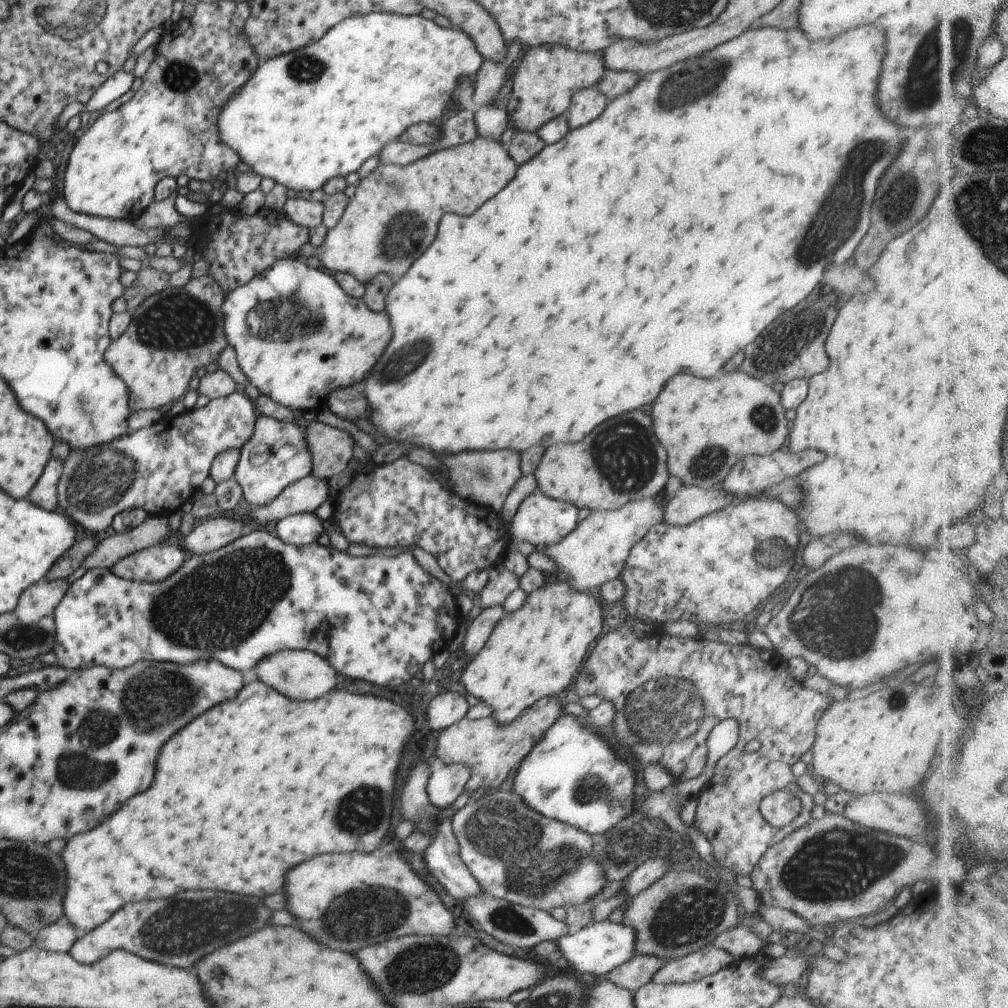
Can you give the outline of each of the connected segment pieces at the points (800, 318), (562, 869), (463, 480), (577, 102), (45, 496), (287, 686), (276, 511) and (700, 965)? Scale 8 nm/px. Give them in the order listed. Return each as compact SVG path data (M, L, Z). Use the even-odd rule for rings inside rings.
M810 296L808 300L804 300L798 306L791 308L790 314L784 312L752 344L748 344L744 348L742 370L744 372L748 370L750 376L764 380L764 384L767 385L773 385L776 382L786 384L794 379L812 378L814 374L824 372L824 368L828 368L828 356L824 352L824 340L832 328L834 318L836 318L836 308L828 306L824 300L818 300L816 296Z
M508 788L487 791L479 800L472 800L451 818L458 840L459 856L483 892L495 898L549 911L553 907L582 906L602 892L606 876L602 866L592 860L594 842L590 835L568 824L542 816L527 806L520 796Z
M512 449L499 451L462 451L455 455L435 454L440 461L440 474L446 473L455 494L464 501L498 513L516 482L521 478L521 453Z
M596 86L575 92L565 112L569 128L574 130L596 120L607 104L607 98Z
M51 456L42 476L40 476L40 480L29 492L28 499L32 500L32 504L36 504L40 508L46 508L46 510L58 510L57 486L62 476L62 468L63 461Z
M283 650L265 656L256 665L256 676L259 681L294 700L316 700L318 696L328 694L336 686L337 675L329 661L309 650Z
M308 475L289 484L269 505L244 505L244 516L253 517L261 528L268 528L284 517L313 513L329 497L328 480Z
M713 945L686 956L669 959L651 981L657 984L686 984L717 974L735 962L732 954Z

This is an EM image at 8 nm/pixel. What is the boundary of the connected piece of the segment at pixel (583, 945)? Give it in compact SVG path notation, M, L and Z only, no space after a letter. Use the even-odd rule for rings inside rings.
M609 919L586 925L576 932L562 936L558 944L559 956L564 956L579 974L602 976L624 964L636 954L636 932L624 924L614 924Z

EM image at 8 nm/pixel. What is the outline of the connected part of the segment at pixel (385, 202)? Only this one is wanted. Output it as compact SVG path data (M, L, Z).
M480 136L476 137L473 141L468 141L467 143L451 146L445 149L440 149L439 151L434 151L434 153L424 156L424 158L413 161L407 166L398 166L398 164L384 164L380 162L378 166L365 178L359 180L356 185L349 191L350 200L344 214L340 216L338 224L334 228L330 228L326 232L326 238L324 238L324 244L322 246L314 246L309 241L301 246L298 256L292 256L292 260L297 258L303 261L310 256L317 256L320 260L320 265L322 269L328 272L337 273L347 273L348 275L354 276L356 280L360 283L368 283L374 276L383 274L388 274L395 277L395 279L402 277L410 269L410 266L416 261L418 256L422 256L426 252L426 248L434 242L436 238L436 224L440 222L440 218L446 213L456 213L459 215L472 214L476 212L478 208L486 202L486 200L496 196L500 190L504 190L508 183L513 179L513 176L518 170L518 165L516 161L509 155L506 146L500 144L496 141L491 141Z

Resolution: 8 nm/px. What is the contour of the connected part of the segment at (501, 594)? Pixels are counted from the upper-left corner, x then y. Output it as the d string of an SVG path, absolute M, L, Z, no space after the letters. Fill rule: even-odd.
M503 564L496 565L489 570L490 579L484 589L479 592L481 601L480 608L492 608L492 606L502 605L506 598L519 588L519 578L512 574Z

